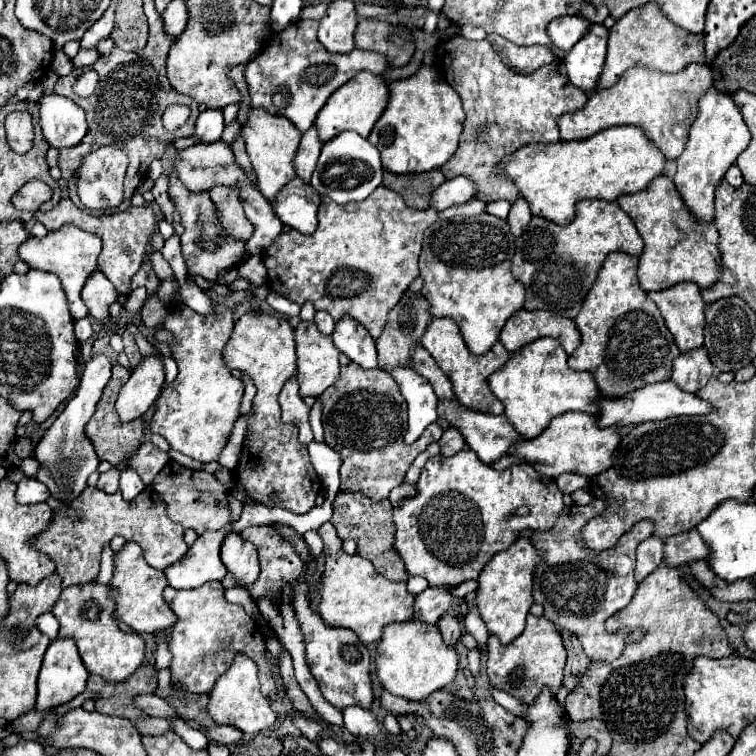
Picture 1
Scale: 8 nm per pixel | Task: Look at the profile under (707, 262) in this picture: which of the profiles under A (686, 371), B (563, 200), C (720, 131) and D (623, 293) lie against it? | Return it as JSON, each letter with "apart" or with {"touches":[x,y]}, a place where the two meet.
{"A":"apart","B":{"touches":[638,190]},"C":{"touches":[687,206]},"D":{"touches":[638,279]}}

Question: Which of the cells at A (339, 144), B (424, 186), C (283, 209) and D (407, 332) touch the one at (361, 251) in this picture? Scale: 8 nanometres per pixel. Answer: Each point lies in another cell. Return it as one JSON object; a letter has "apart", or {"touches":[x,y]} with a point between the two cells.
{"A":{"touches":[350,202]},"B":{"touches":[403,198]},"C":{"touches":[317,221]},"D":{"touches":[387,315]}}

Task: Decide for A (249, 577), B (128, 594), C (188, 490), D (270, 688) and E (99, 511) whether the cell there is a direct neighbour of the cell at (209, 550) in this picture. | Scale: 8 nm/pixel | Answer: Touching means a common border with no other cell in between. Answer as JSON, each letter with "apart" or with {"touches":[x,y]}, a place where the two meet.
{"A":{"touches":[220,555]},"B":{"touches":[165,577]},"C":{"touches":[212,530]},"D":{"touches":[193,588]},"E":{"touches":[178,559]}}

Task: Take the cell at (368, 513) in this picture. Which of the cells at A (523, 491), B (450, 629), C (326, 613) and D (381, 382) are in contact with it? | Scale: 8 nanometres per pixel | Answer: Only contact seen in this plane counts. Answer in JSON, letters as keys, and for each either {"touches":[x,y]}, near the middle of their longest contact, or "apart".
{"A":{"touches":[394,544]},"B":"apart","C":{"touches":[377,570]},"D":{"touches":[364,495]}}

